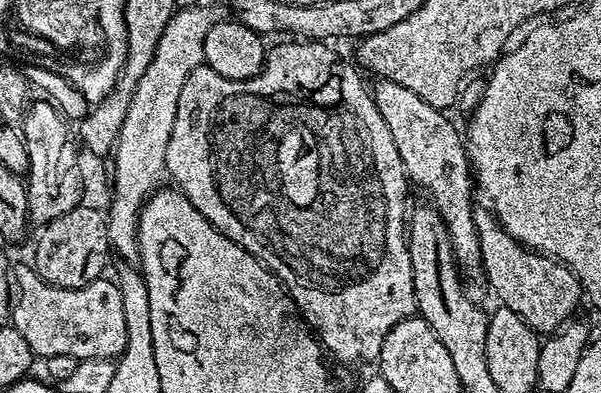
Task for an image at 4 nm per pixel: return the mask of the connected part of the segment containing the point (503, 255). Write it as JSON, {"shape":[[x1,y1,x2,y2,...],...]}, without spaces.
{"shape":[[476,208,475,226,481,243,481,273,487,276,487,285,499,296,498,304,502,308,516,313,540,335,554,333,576,316,575,308,579,305,579,297,581,301,581,290,568,265,562,265,544,253,534,253,510,237,490,208]]}

